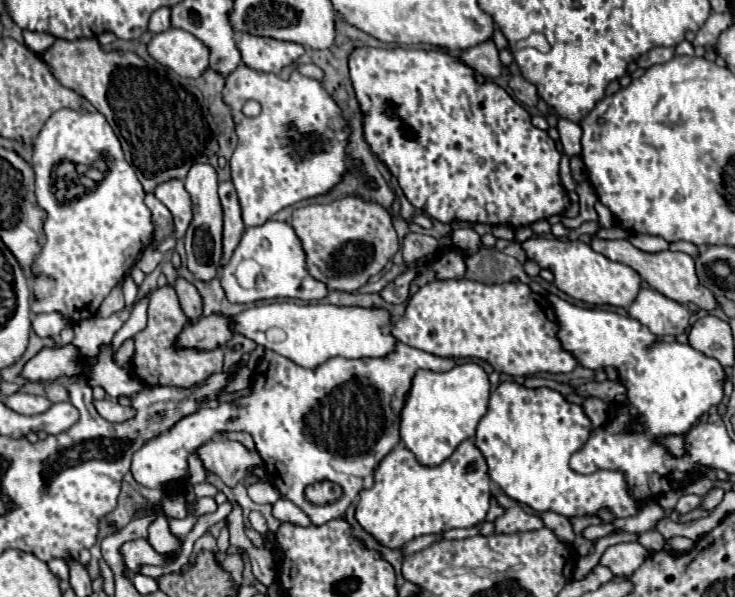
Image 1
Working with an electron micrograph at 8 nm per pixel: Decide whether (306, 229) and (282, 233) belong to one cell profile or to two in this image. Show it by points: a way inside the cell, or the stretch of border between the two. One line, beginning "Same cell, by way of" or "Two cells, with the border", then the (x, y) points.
Two cells, with the border (290, 223), (295, 229), (297, 236), (301, 239), (303, 250), (306, 254), (307, 270), (309, 270), (310, 275), (314, 279), (322, 282)

